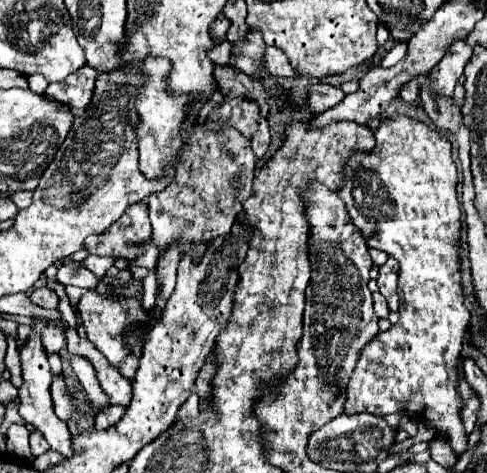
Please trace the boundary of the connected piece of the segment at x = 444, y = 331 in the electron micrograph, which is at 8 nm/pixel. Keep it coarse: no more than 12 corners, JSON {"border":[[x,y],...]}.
{"border":[[395,115],[339,197],[399,261],[399,323],[345,415],[407,411],[457,457],[471,313],[451,143]]}

